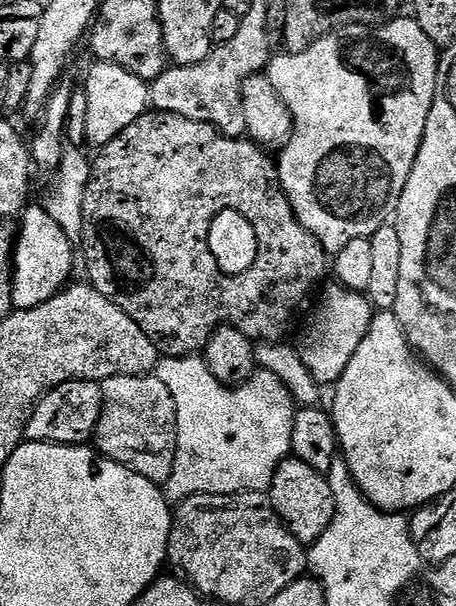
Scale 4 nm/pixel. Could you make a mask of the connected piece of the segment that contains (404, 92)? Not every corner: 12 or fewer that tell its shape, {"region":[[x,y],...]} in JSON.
{"region":[[352,23],[265,73],[277,155],[328,253],[392,218],[440,48]]}

